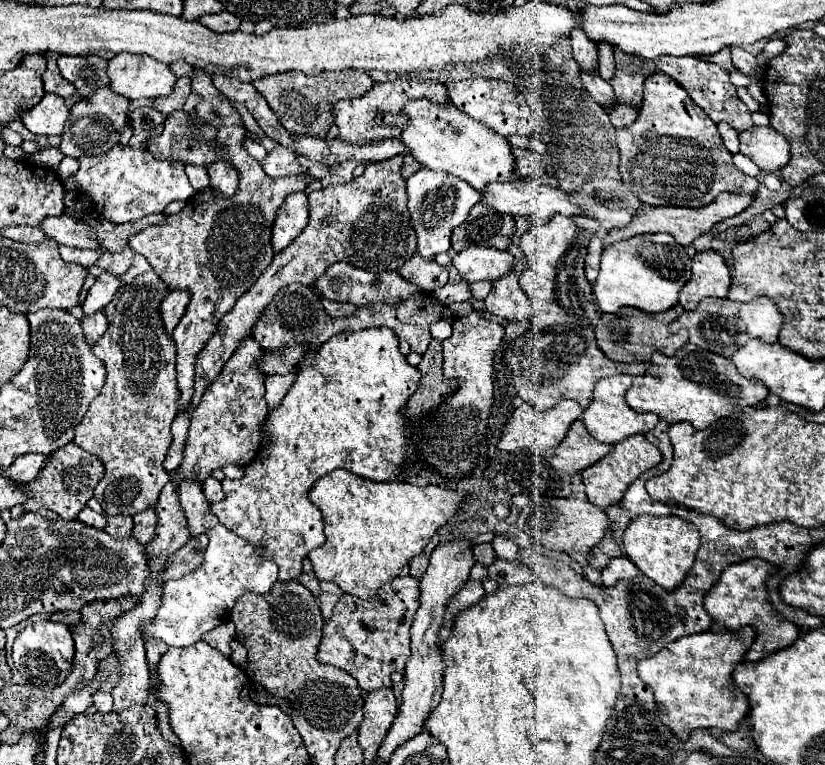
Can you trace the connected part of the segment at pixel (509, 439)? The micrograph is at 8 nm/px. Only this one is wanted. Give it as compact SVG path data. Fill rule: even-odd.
M562 400L556 408L546 410L546 412L540 412L540 410L536 410L536 408L532 408L530 404L524 402L524 404L520 404L520 406L512 412L512 416L508 418L508 422L506 422L506 426L504 426L504 432L502 432L502 438L500 438L500 442L496 444L496 448L498 448L500 452L502 452L502 450L514 452L514 450L518 450L518 448L530 448L530 450L538 450L538 452L552 450L552 448L556 448L556 446L564 440L564 436L566 436L570 424L572 424L576 418L580 418L580 414L582 414L582 406L580 406L576 400Z

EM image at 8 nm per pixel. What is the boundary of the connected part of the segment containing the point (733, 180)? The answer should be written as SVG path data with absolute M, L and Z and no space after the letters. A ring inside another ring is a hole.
M658 72L644 82L644 102L632 126L616 132L620 174L632 192L648 206L706 206L720 192L756 192L758 180L732 164L716 124L700 110L688 92L670 76Z

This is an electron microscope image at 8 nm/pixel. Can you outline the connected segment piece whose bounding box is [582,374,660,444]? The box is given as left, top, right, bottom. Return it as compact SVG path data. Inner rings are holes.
M616 374L610 378L602 378L596 388L594 388L594 400L590 406L584 410L582 420L586 430L598 440L606 444L618 444L620 440L626 440L632 434L648 434L656 424L660 422L656 414L638 414L626 404L626 390L632 384L632 376L626 374Z

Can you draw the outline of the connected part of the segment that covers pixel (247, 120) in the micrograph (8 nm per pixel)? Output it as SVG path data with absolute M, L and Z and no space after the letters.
M212 76L212 82L214 82L214 86L230 100L230 104L238 110L238 114L242 116L242 122L246 124L248 132L260 132L260 136L264 136L262 146L270 152L270 150L276 146L276 142L272 142L272 140L258 128L254 116L252 116L252 114L246 110L246 106L244 106L246 100L250 100L250 98L256 96L256 88L254 88L252 84L244 84L244 82L240 82L240 80L230 80L230 78L226 78L226 76Z

